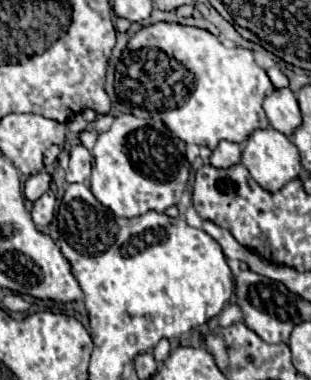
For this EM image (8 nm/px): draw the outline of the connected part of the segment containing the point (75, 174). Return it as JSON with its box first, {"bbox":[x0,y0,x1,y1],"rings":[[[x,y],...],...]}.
{"bbox":[66,144,92,182],"rings":[[[80,144],[74,146],[70,150],[70,166],[66,170],[66,180],[86,182],[90,178],[90,170],[92,170],[92,152]]]}

